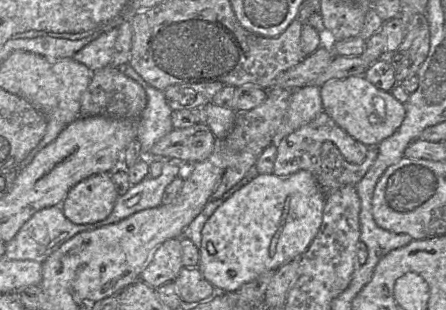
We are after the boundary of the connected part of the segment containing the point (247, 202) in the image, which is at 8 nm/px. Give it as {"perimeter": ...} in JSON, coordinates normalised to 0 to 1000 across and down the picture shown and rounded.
{"perimeter":[[[686,548],[648,568],[578,561],[462,713],[446,871],[487,939],[527,942],[583,884],[675,832],[717,739],[729,652],[709,571]]]}

